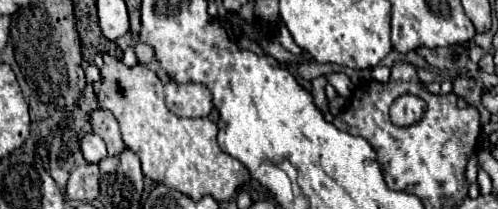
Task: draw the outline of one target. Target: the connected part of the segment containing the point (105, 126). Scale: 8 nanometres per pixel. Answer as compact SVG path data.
M94 111L92 113L92 119L90 119L90 125L92 125L92 131L98 133L106 147L108 147L108 155L110 157L116 157L118 153L122 153L126 149L122 137L120 137L120 129L118 129L118 123L116 119L112 117L110 111Z

